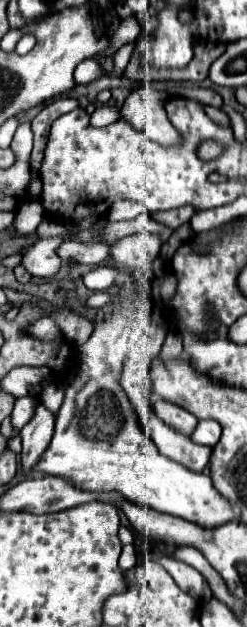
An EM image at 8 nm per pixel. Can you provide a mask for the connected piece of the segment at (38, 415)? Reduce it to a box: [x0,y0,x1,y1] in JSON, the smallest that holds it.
[21,402,55,478]

